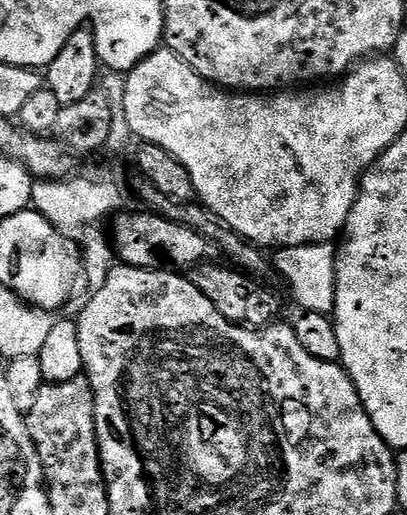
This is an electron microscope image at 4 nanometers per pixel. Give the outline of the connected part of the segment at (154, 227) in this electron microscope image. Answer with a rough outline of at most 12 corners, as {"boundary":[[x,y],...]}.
{"boundary":[[151,210],[117,215],[114,256],[130,268],[183,273],[209,240]]}

